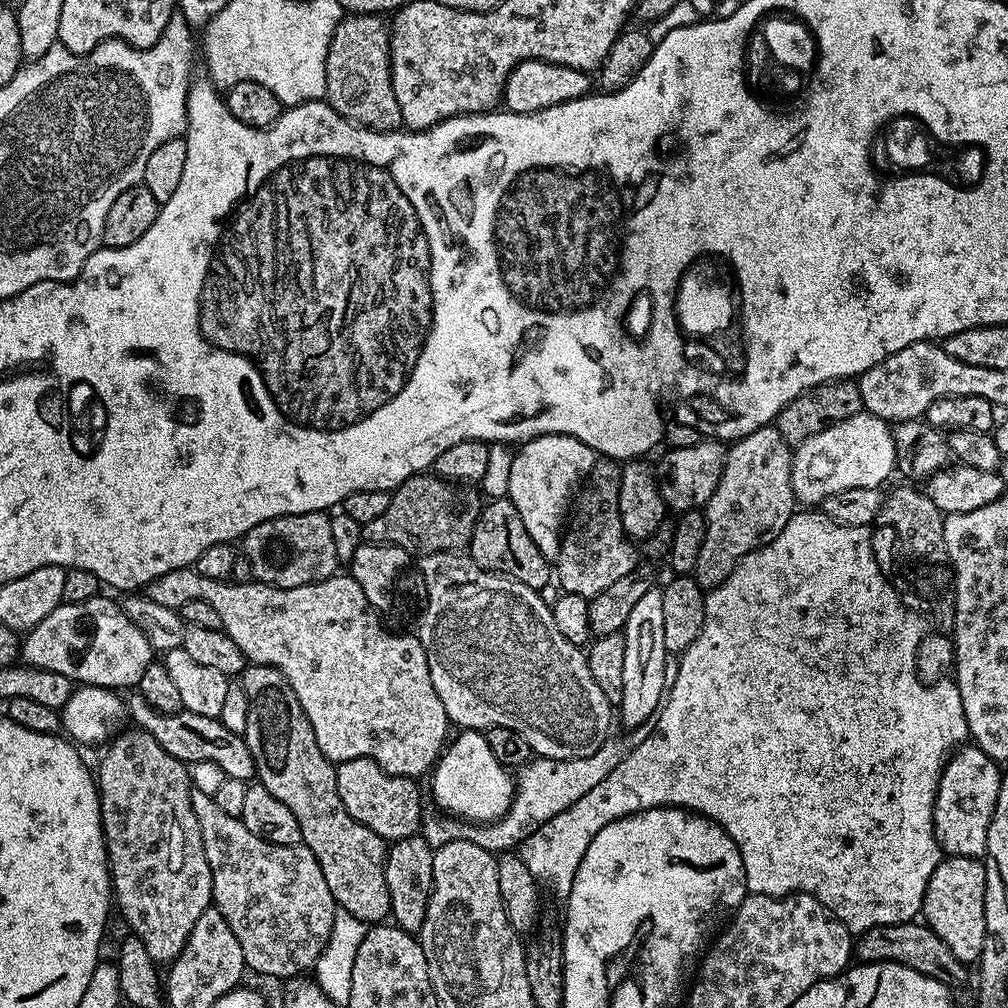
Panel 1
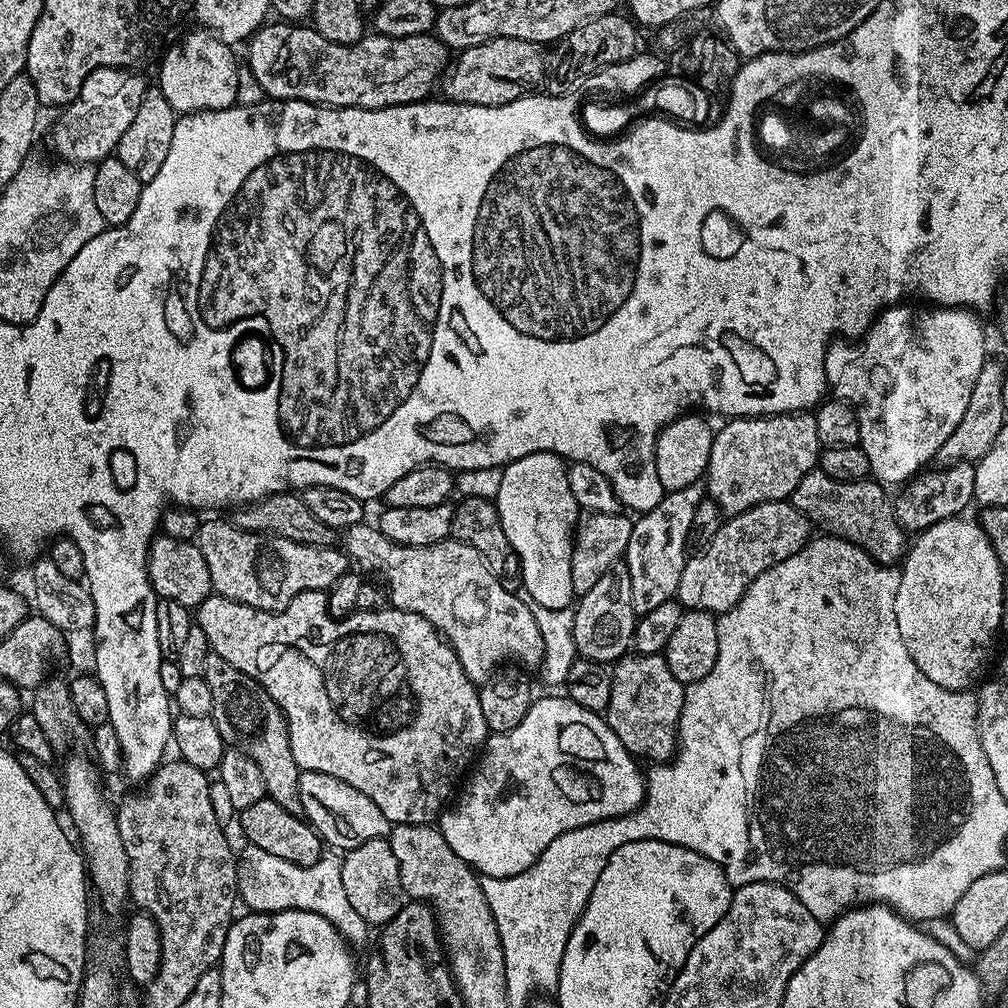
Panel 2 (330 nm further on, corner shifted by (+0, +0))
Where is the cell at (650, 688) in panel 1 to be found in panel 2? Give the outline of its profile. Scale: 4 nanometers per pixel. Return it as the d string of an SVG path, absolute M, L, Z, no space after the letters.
M697 482L677 492L665 494L662 502L654 506L654 510L639 513L635 517L630 530L630 542L622 560L628 566L630 598L634 602L636 613L645 614L655 610L675 597L686 553L689 551L690 521L694 518L694 510L698 510L698 502L705 499L705 496L705 485Z

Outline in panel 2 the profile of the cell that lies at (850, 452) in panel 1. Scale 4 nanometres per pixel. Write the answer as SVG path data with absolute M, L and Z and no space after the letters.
M908 306L885 308L868 331L853 343L856 344L853 348L848 342L833 343L824 359L831 391L836 394L856 392L854 407L860 427L858 446L870 462L871 475L885 486L903 485L935 461L942 442L946 442L946 438L954 434L954 426L962 422L974 382L986 359L984 328L975 311L939 306L904 307Z

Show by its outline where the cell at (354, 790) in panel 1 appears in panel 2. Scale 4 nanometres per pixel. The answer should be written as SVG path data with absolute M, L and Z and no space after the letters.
M301 772L298 778L298 794L303 819L311 824L320 835L325 845L332 844L336 850L357 848L362 842L370 842L387 837L390 825L386 814L378 810L374 798L366 798L362 790L354 790L350 782L342 782L342 778L330 778L330 774L317 772Z

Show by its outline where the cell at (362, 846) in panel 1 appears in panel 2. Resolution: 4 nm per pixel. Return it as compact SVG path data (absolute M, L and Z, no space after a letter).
M208 655L203 677L214 694L211 718L218 726L218 734L222 734L225 745L239 748L254 758L254 762L258 762L258 770L262 770L262 782L266 782L267 799L278 802L278 806L287 812L299 813L298 778L301 771L294 762L294 754L290 754L288 719L284 711L272 701L270 694L266 694L257 680L242 674L220 656Z

